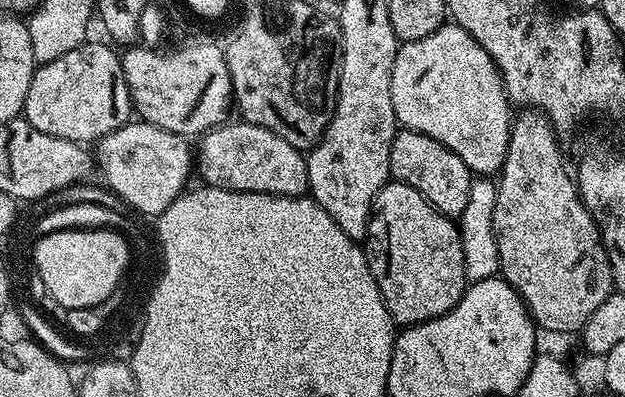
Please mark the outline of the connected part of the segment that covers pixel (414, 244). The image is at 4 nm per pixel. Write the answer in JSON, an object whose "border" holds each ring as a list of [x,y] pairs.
{"border":[[[389,181],[371,206],[365,240],[367,264],[392,319],[403,327],[449,313],[469,286],[456,220],[440,213],[417,189]]]}

